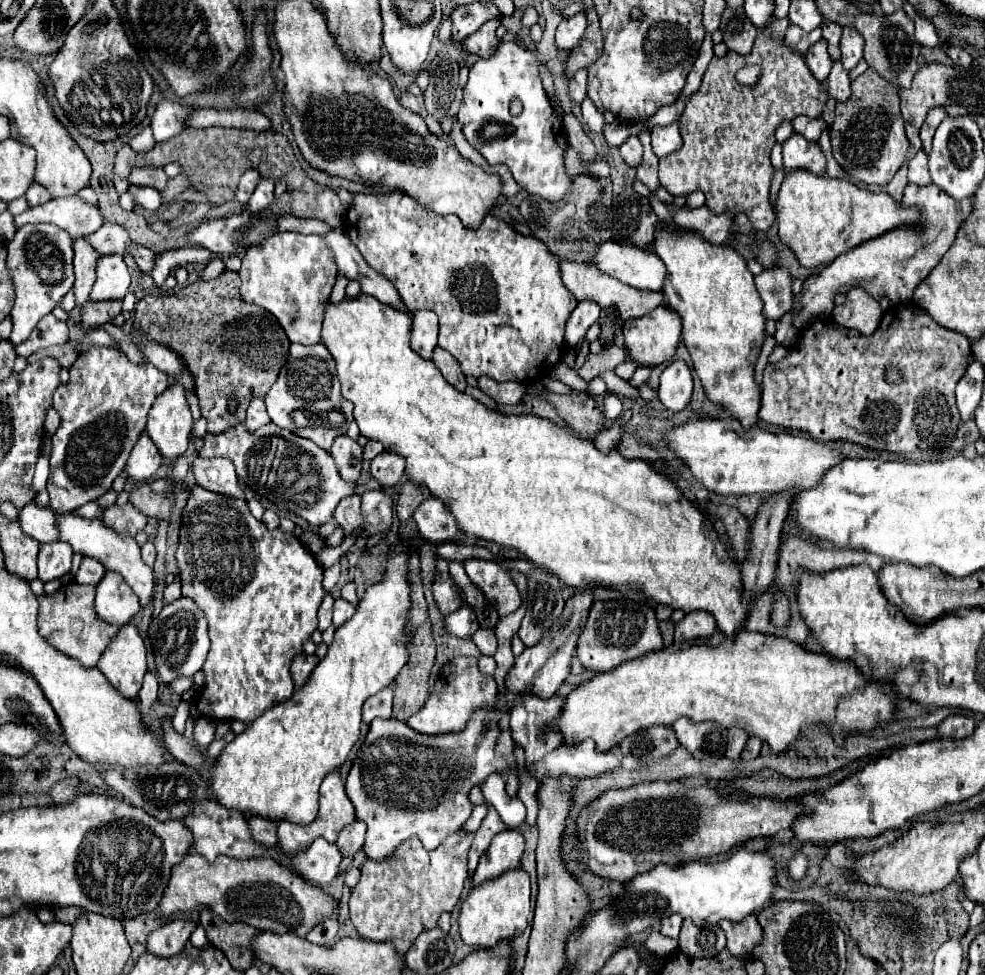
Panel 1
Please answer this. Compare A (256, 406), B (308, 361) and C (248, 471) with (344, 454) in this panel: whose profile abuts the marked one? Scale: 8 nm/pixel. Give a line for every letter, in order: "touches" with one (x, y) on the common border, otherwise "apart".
A: apart
B: touches (335, 439)
C: touches (338, 471)

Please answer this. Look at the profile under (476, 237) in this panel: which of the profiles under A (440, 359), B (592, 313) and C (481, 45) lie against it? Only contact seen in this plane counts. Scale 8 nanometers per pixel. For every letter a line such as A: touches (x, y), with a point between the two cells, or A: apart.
A: touches (455, 359)
B: touches (565, 324)
C: apart

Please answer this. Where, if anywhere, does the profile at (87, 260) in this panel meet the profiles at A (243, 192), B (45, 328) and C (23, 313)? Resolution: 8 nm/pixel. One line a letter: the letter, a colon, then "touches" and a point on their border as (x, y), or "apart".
A: apart
B: apart
C: touches (72, 264)

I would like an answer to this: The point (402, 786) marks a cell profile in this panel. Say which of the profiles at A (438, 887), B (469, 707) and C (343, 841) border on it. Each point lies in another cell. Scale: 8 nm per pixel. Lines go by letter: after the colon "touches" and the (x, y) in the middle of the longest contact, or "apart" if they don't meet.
A: touches (421, 843)
B: touches (442, 733)
C: touches (365, 832)

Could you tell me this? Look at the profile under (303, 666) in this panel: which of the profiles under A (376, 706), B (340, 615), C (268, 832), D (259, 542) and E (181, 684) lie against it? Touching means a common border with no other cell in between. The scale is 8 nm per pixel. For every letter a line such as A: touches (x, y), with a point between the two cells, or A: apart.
A: apart
B: apart
C: apart
D: touches (289, 669)
E: apart

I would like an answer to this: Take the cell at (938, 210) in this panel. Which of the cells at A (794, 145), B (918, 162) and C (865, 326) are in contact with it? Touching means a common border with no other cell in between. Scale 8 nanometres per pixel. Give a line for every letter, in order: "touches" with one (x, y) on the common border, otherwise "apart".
A: apart
B: touches (920, 185)
C: touches (865, 291)

